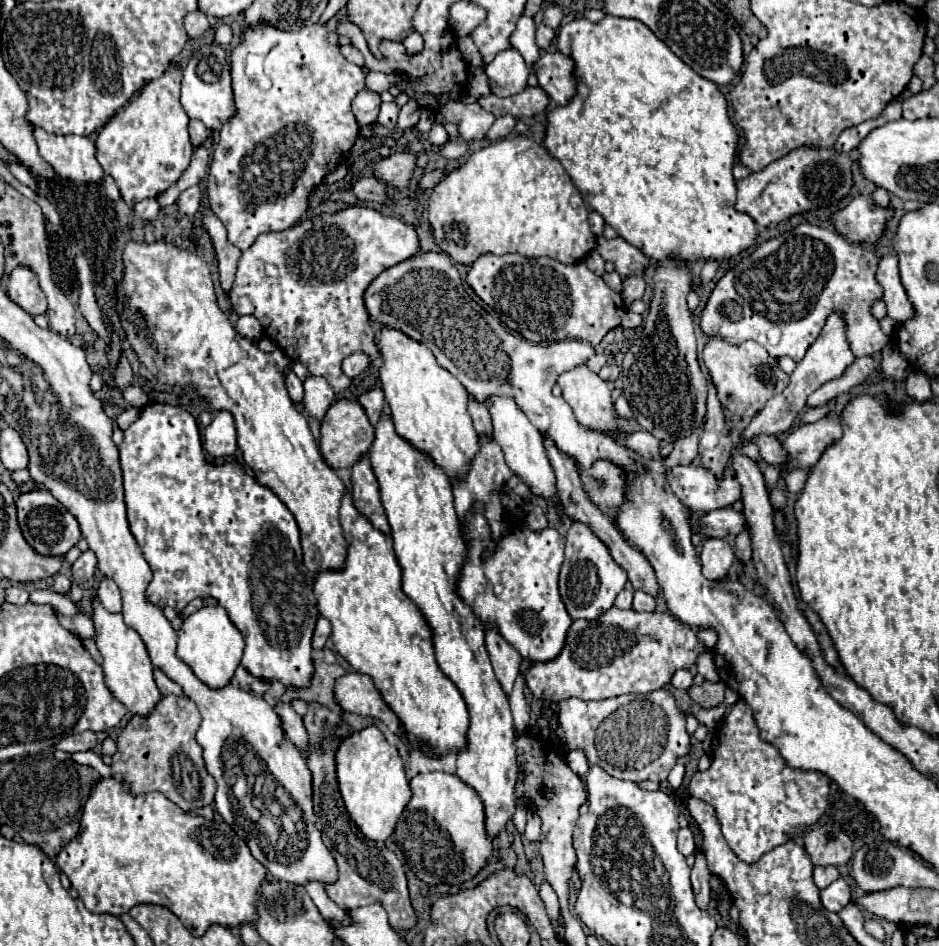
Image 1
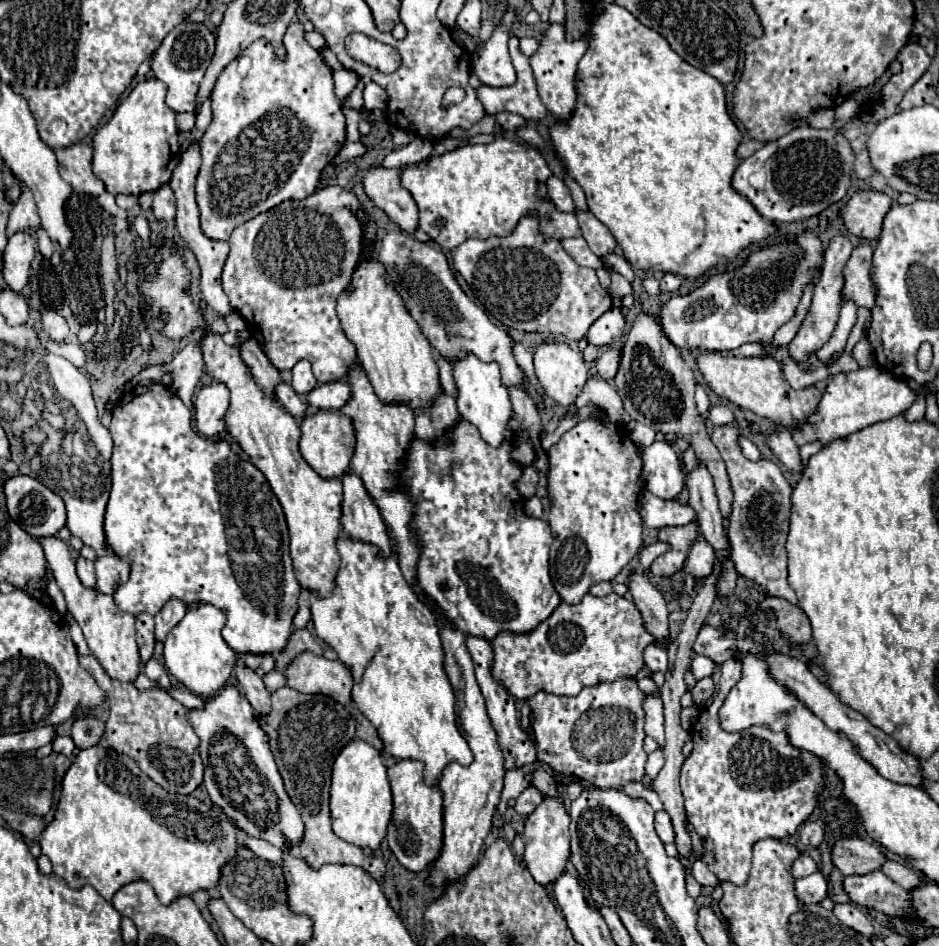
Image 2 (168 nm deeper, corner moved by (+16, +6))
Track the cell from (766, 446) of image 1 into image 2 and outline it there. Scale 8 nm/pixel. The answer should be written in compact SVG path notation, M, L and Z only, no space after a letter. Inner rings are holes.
M780 431L768 435L770 449L778 455L778 459L788 467L790 473L802 473L804 463L800 459L800 447L794 443L790 431Z

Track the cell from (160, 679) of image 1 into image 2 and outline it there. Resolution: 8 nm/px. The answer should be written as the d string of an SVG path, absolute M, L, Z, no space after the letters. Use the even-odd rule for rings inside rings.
M150 659L150 661L146 663L144 673L146 673L150 679L158 681L162 687L170 687L170 677L168 677L168 671L166 671L166 667L164 667L162 663L158 663L156 659Z

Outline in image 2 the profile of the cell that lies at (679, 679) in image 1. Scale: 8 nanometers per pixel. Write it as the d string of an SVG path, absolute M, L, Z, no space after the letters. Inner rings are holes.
M646 645L644 649L644 663L650 671L666 671L668 669L668 653L658 645Z

